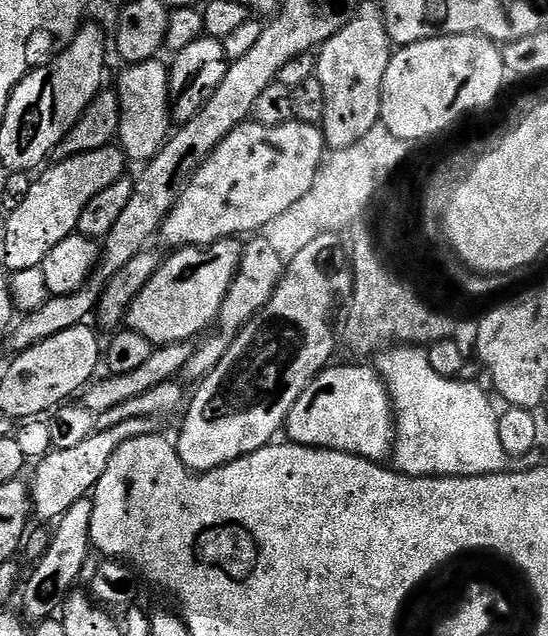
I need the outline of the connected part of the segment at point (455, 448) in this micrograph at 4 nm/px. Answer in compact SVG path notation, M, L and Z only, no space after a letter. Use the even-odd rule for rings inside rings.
M414 344L384 347L377 359L377 371L387 384L391 407L395 409L394 471L407 476L488 476L512 467L512 457L501 446L499 412L477 385L470 384L466 378L437 374L430 366L426 351Z

